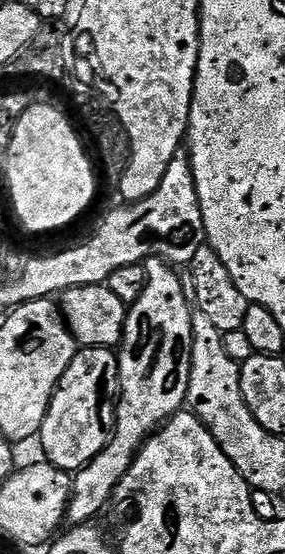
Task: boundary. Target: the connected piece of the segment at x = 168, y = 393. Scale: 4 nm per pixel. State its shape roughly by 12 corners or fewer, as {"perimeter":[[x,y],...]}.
{"perimeter":[[162,258],[129,306],[109,444],[74,471],[66,521],[115,498],[187,402],[193,306]]}

